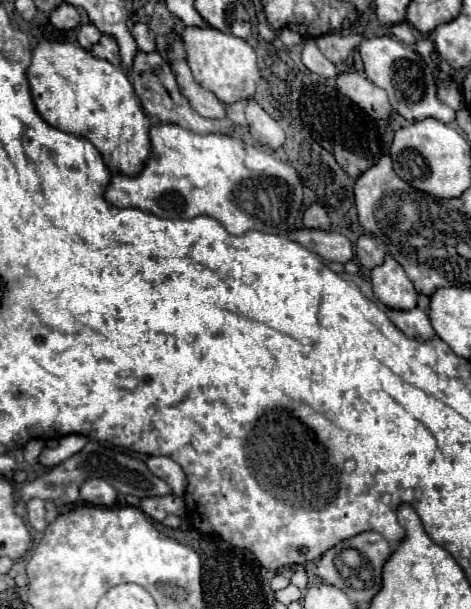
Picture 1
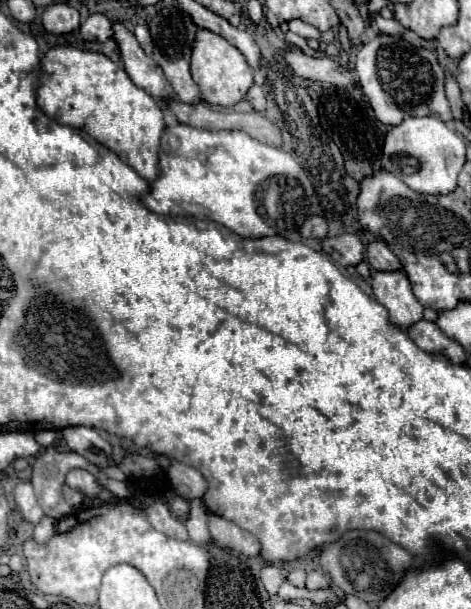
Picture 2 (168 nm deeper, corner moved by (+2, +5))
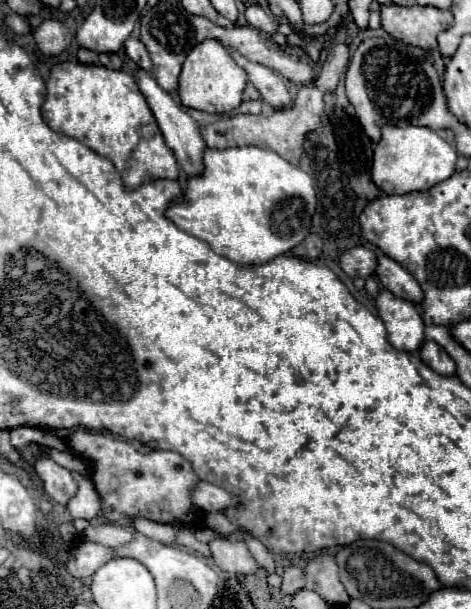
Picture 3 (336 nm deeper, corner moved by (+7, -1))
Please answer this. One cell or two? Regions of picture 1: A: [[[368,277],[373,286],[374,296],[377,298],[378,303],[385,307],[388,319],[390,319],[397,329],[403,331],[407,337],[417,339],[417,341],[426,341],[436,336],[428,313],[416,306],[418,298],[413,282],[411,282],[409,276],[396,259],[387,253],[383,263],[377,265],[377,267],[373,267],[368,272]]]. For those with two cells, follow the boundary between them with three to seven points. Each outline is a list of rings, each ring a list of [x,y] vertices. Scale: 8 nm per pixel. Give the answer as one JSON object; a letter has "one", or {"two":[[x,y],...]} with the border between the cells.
{"A":{"two":[[415,306],[404,310],[390,307],[385,308]]}}

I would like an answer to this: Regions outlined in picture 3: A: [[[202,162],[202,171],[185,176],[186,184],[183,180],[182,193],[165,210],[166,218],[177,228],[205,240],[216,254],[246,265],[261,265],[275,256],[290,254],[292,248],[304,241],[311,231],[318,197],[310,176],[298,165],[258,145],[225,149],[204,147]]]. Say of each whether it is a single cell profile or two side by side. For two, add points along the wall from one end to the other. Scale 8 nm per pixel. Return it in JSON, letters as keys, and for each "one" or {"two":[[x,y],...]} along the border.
{"A":"one"}

